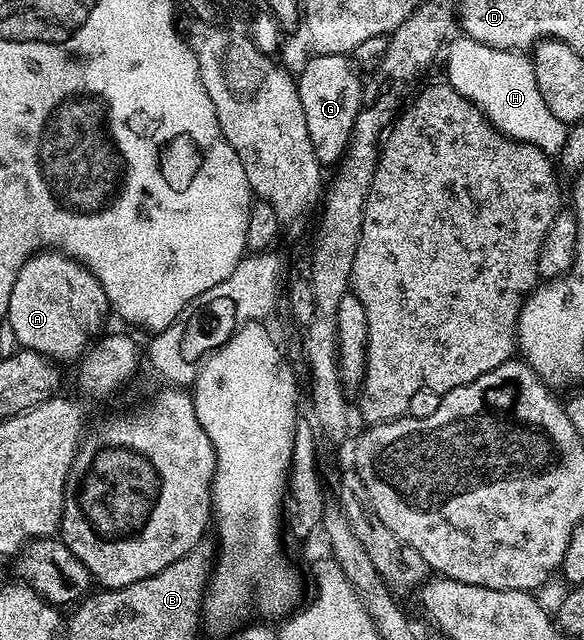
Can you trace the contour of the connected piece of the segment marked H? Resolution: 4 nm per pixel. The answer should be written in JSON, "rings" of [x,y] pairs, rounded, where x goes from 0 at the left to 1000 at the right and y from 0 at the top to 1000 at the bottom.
{"rings":[[[779,58],[764,69],[762,92],[764,86],[764,128],[783,139],[789,152],[822,167],[827,181],[858,209],[889,223],[911,223],[940,244],[959,241],[969,223],[973,197],[955,189],[942,175],[940,164],[933,163],[926,139],[920,134],[913,102],[897,81],[844,77],[837,70],[824,70],[824,64]]]}

